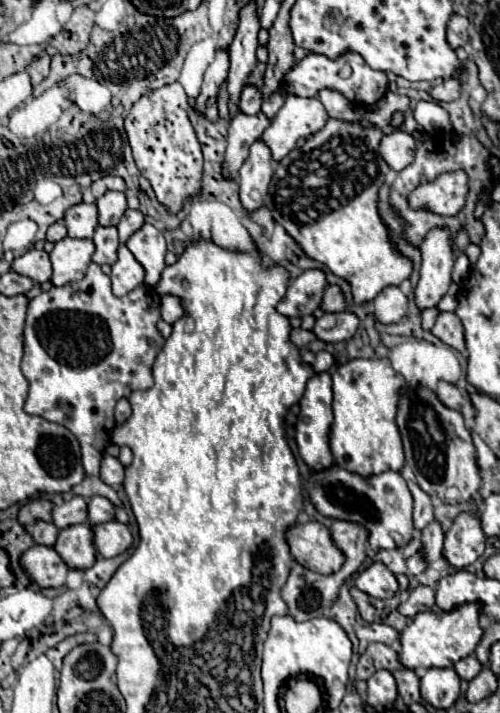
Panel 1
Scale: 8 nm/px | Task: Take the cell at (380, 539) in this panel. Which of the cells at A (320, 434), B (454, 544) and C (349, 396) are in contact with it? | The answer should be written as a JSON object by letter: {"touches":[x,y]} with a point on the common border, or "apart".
{"A":{"touches":[322,468]},"B":"apart","C":{"touches":[365,476]}}

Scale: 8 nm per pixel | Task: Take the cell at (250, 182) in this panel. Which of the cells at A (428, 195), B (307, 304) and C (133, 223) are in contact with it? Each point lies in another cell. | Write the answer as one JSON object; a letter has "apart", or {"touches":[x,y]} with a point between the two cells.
{"A":"apart","B":"apart","C":"apart"}

